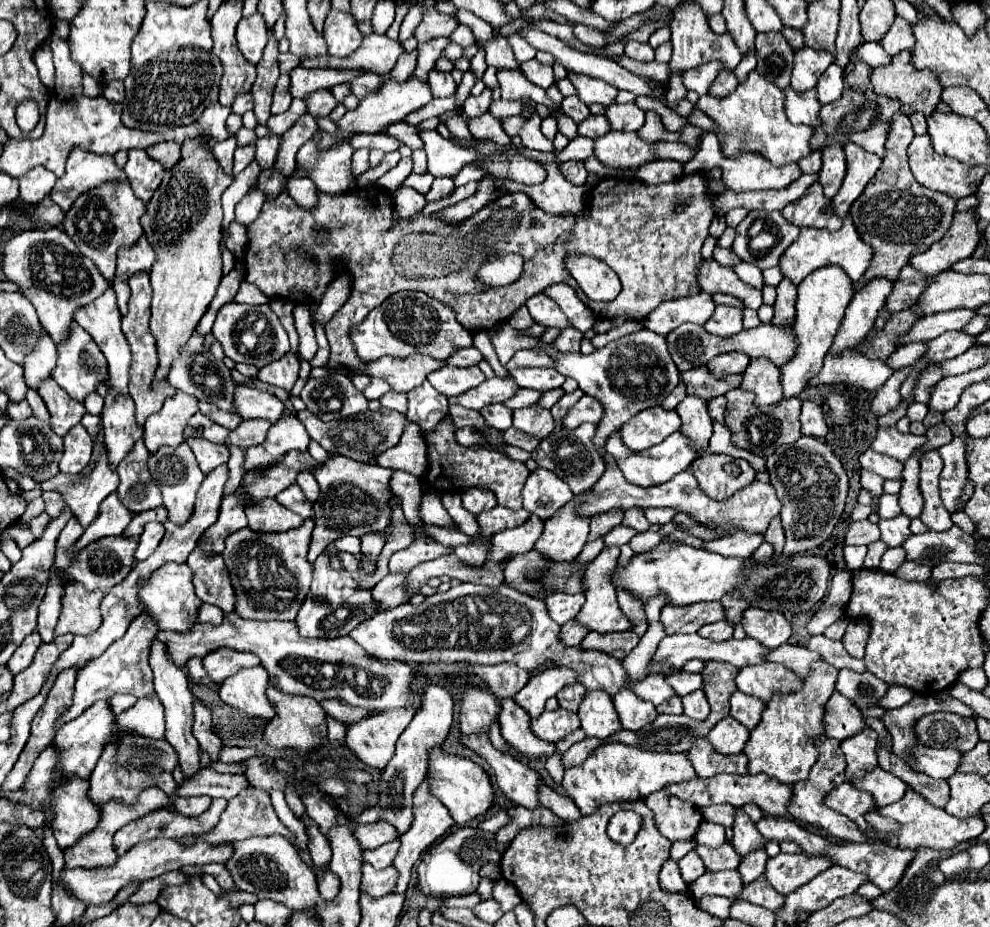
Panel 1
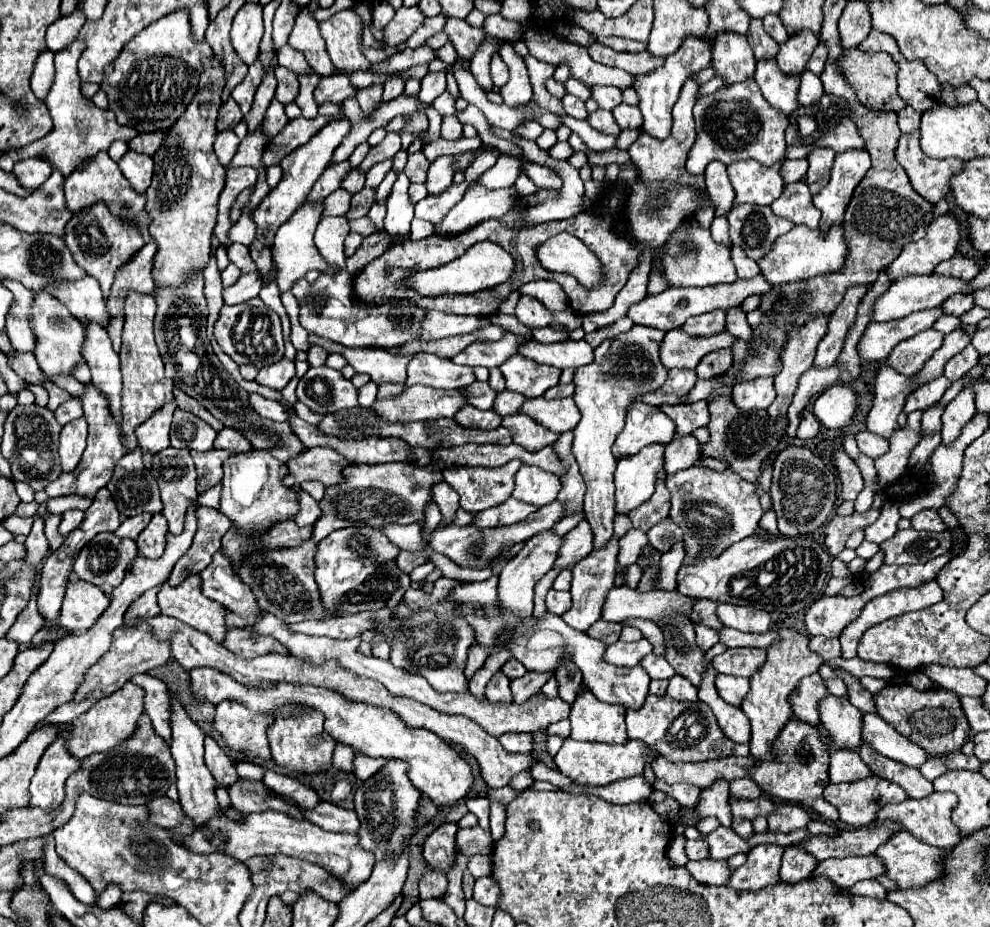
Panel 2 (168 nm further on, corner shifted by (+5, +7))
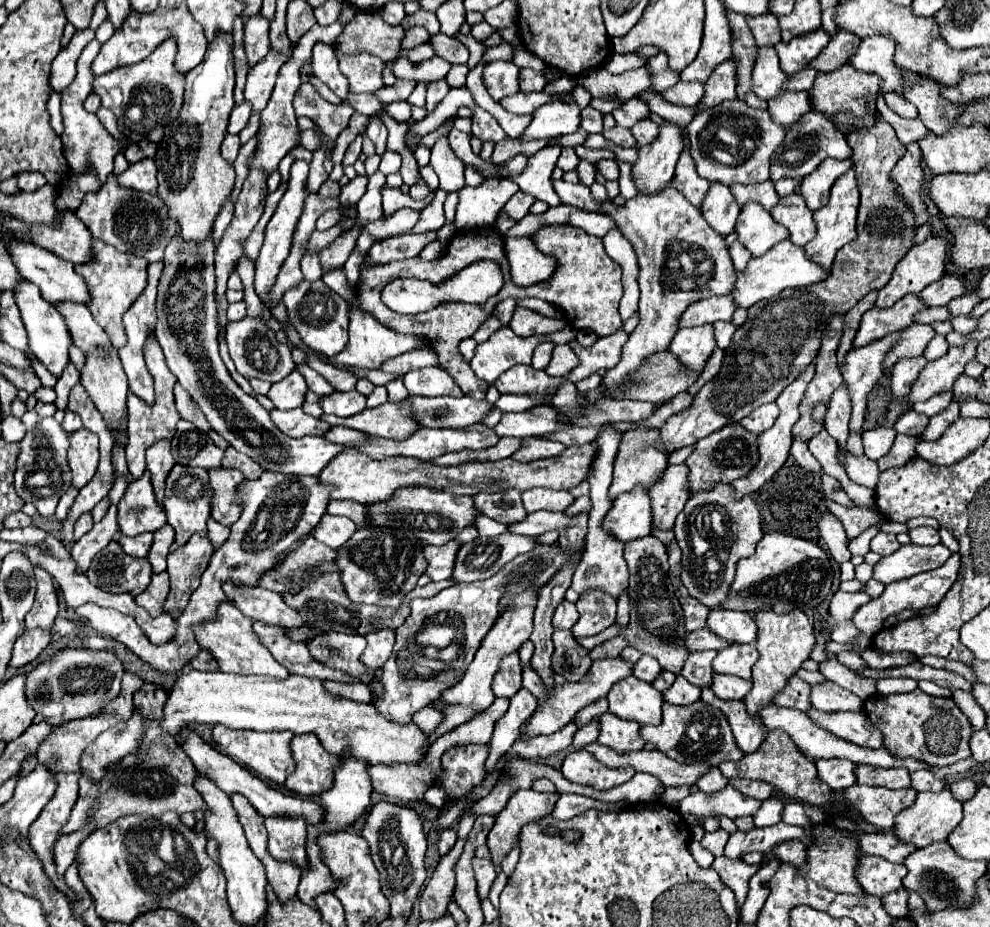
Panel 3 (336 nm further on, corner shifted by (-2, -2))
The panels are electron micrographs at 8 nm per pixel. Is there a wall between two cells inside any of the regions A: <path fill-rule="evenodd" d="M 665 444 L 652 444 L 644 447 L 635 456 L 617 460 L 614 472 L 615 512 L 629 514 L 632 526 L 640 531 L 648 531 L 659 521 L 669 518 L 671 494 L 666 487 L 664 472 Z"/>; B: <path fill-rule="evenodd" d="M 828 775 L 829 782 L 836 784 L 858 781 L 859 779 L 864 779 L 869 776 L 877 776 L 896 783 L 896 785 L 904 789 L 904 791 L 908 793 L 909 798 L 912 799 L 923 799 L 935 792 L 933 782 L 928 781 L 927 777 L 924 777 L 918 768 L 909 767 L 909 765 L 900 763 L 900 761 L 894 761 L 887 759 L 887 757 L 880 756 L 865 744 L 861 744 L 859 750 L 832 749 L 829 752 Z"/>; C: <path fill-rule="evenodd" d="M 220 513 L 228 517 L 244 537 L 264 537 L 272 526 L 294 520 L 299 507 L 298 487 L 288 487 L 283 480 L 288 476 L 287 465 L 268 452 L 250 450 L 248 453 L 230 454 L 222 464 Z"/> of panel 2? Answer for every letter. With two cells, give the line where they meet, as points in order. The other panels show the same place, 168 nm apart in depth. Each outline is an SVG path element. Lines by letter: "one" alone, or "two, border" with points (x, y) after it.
A: two, border (662, 470), (655, 476), (654, 490), (649, 498), (628, 513)
B: two, border (859, 750), (859, 756), (873, 775)
C: one

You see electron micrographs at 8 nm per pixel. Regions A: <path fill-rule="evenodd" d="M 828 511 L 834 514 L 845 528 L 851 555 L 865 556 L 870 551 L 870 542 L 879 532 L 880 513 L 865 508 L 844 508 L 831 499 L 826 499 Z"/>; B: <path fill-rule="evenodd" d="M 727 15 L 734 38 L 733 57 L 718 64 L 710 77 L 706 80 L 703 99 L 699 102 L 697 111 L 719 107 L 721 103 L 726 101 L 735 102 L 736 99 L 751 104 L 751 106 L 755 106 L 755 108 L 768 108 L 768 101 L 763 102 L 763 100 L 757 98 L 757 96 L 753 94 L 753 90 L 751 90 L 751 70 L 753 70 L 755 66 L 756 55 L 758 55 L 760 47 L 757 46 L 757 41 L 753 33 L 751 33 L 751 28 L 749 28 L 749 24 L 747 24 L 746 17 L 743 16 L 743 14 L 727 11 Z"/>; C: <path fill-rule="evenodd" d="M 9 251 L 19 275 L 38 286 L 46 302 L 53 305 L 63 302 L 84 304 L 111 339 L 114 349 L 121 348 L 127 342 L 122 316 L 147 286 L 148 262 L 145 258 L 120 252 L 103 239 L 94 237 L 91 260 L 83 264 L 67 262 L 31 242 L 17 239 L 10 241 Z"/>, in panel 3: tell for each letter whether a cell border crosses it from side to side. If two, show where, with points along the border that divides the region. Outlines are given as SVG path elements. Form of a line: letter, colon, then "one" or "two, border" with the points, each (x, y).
A: two, border (878, 526), (876, 524), (871, 525), (848, 541)
B: two, border (733, 57), (736, 62), (737, 85), (735, 91), (737, 98)
C: two, border (74, 264), (74, 271), (86, 281), (90, 295), (89, 305)

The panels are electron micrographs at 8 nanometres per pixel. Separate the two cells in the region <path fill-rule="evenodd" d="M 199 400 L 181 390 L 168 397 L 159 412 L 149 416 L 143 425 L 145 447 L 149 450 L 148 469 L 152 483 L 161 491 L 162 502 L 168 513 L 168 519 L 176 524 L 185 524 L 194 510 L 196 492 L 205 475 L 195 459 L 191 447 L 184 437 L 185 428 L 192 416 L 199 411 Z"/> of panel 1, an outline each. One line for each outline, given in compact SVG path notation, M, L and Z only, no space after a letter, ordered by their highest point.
M181 390L168 397L159 412L149 416L143 425L145 447L149 453L161 446L177 446L185 440L184 432L192 416L199 411L199 400Z
M184 440L177 446L161 446L148 457L148 469L152 483L161 491L162 502L168 513L168 519L176 524L185 524L194 510L196 492L205 475L195 459L191 447Z

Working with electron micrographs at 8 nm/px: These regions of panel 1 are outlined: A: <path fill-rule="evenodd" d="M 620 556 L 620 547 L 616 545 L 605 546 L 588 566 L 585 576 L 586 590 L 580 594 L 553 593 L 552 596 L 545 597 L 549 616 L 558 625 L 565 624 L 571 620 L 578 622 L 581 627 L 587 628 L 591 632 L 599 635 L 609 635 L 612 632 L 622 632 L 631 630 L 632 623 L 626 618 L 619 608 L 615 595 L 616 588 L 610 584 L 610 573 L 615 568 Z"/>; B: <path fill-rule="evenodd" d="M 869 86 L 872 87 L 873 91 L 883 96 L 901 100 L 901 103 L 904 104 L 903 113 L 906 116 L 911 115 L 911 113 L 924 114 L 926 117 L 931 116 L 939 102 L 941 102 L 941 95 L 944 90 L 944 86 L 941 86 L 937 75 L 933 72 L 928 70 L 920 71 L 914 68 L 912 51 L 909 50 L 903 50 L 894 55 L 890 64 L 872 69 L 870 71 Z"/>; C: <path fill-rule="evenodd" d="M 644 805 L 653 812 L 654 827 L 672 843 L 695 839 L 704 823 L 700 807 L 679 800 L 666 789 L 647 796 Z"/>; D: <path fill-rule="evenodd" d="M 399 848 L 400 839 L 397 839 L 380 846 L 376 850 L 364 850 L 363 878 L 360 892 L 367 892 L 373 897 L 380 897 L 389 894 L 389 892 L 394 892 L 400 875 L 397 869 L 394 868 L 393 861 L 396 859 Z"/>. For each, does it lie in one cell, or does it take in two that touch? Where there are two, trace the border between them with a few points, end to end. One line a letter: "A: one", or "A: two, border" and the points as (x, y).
A: two, border (584, 592), (585, 599), (574, 618)
B: one
C: one
D: two, border (364, 863), (369, 862), (377, 869), (392, 865)

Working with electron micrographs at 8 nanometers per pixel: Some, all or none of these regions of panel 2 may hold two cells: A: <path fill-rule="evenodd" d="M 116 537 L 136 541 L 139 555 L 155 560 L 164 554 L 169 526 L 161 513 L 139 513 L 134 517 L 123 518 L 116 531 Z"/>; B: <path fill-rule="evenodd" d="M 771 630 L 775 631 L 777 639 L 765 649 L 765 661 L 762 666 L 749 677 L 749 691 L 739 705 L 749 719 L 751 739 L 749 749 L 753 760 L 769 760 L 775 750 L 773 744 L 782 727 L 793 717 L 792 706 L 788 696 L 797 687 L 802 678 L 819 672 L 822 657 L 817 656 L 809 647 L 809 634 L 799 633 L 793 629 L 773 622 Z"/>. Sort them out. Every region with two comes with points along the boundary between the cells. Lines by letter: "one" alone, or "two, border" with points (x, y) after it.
A: two, border (153, 515), (145, 527), (136, 539)
B: one

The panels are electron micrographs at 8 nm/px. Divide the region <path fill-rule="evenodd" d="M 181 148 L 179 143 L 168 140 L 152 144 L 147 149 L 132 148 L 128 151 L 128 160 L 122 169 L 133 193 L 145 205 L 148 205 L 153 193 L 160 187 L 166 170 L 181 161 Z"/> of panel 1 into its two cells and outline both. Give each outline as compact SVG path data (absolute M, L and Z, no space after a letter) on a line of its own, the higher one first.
M168 140L152 144L146 151L150 158L163 165L163 169L169 170L181 161L181 148L179 143Z
M137 148L128 151L128 160L122 169L135 196L148 205L153 193L160 187L166 169L157 160L150 158L146 149Z

